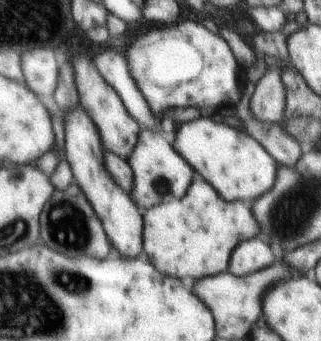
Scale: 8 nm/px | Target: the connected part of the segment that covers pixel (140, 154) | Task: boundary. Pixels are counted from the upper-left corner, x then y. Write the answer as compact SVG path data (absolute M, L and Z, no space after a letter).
M141 127L137 143L127 158L133 173L132 194L128 192L131 199L147 209L150 206L159 205L166 200L181 199L188 190L195 172L193 168L172 148L168 140L158 136L152 129Z

